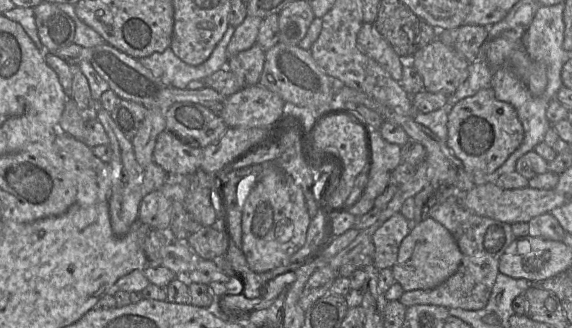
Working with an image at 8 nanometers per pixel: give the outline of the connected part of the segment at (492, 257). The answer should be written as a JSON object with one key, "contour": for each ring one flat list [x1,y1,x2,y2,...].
{"contour":[[457,195,449,197,429,211,429,218,443,225,455,239,462,260,457,271,445,282,431,290,414,290,402,294,398,300,405,307,414,305,436,305,445,308,480,310,486,307,498,276,499,262,515,239,511,225,475,214,458,203]]}

